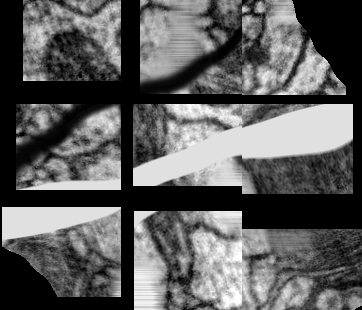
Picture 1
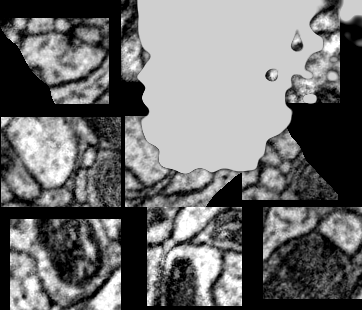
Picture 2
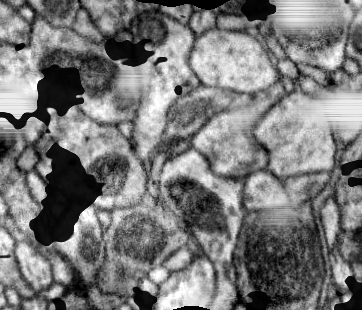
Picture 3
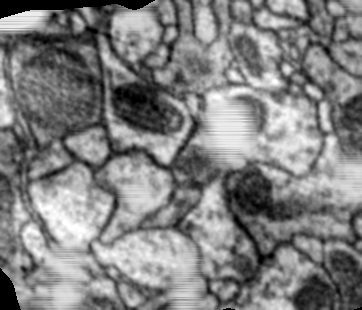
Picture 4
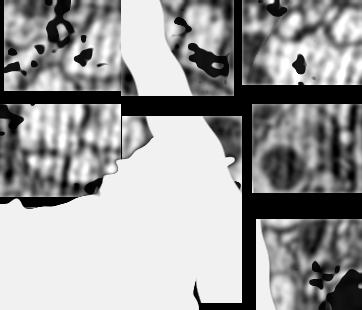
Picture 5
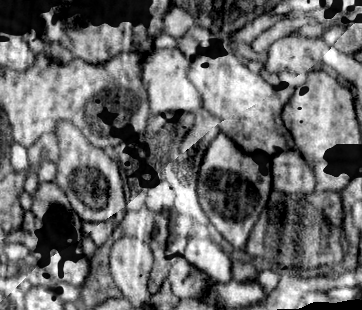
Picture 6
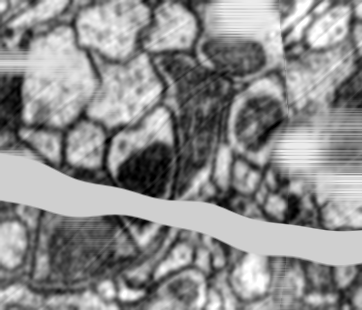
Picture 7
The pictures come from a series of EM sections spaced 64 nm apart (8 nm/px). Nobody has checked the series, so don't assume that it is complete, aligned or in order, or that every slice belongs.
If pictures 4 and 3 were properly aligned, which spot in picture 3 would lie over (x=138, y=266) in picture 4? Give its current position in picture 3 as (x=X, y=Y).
(x=254, y=61)

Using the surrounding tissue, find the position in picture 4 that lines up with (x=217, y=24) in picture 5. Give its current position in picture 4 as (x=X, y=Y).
(x=229, y=249)

